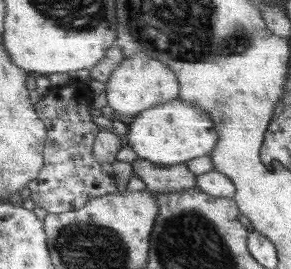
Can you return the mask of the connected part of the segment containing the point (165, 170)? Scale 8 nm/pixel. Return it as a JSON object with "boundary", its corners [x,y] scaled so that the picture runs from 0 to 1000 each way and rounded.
{"boundary":[[[502,591],[457,599],[460,643],[502,684],[515,714],[588,717],[677,691],[680,651],[636,610],[533,613]]]}

